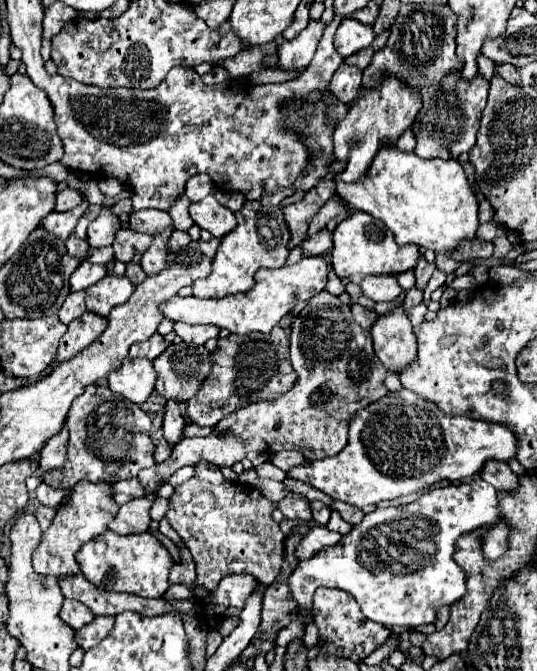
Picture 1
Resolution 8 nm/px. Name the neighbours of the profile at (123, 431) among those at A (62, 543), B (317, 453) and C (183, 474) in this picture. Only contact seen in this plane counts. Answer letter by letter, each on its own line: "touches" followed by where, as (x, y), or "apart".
A: touches (90, 481)
B: touches (147, 467)
C: apart

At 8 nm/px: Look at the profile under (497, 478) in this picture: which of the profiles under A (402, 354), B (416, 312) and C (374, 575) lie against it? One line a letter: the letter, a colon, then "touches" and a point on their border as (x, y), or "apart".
A: apart
B: apart
C: touches (489, 483)

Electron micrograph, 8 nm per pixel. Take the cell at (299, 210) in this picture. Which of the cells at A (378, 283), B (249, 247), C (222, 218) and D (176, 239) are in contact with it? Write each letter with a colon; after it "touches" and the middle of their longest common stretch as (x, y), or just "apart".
A: apart
B: touches (288, 229)
C: apart
D: apart

